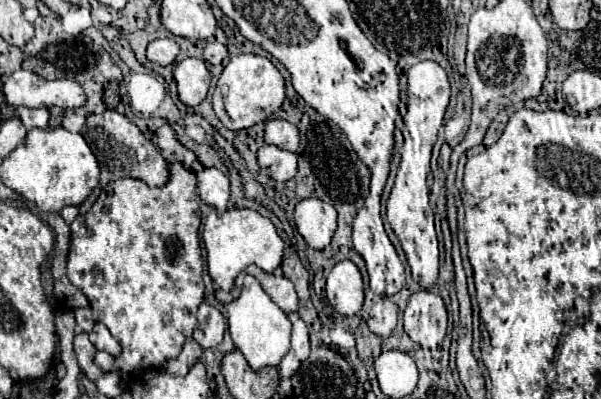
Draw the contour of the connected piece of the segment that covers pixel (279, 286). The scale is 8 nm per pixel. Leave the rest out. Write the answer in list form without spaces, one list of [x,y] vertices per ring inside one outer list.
[[[250,264],[246,268],[248,274],[256,276],[264,288],[264,292],[286,312],[292,314],[298,310],[298,294],[294,290],[294,284],[280,272],[264,272],[262,268],[258,268],[256,264]]]

